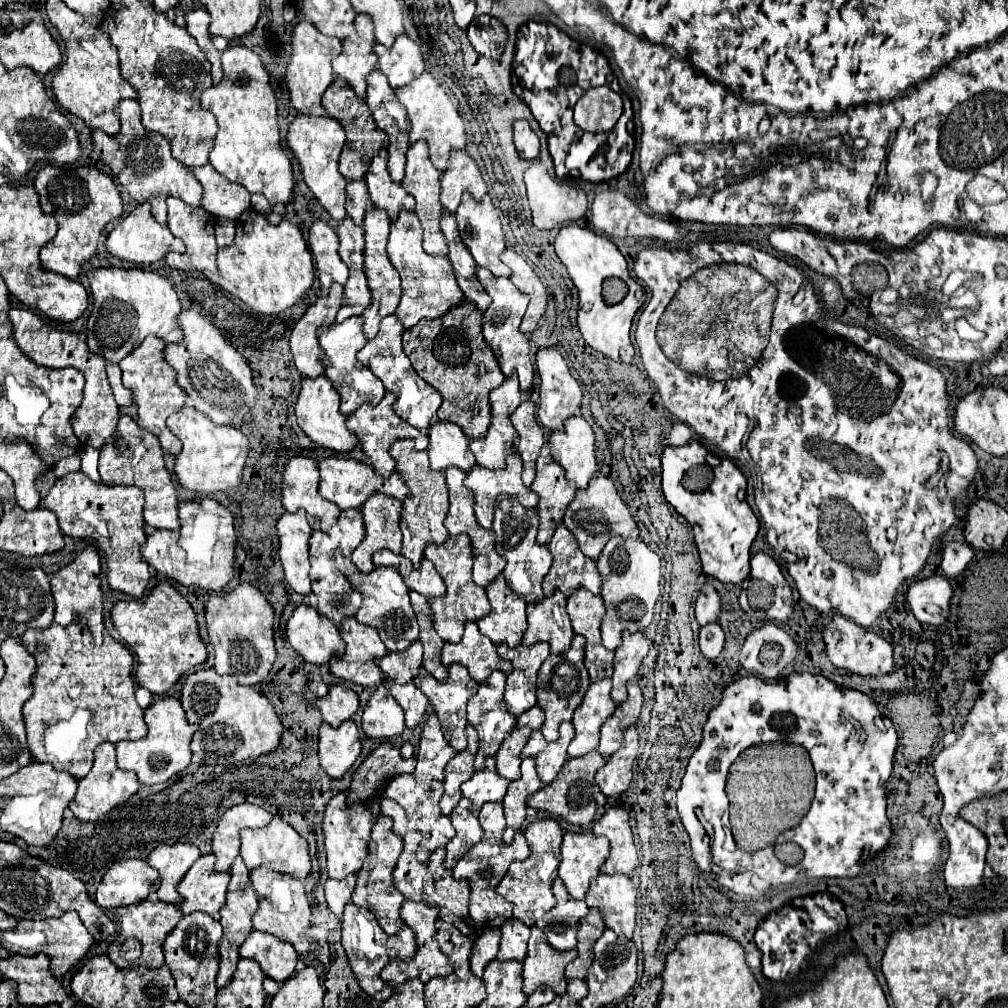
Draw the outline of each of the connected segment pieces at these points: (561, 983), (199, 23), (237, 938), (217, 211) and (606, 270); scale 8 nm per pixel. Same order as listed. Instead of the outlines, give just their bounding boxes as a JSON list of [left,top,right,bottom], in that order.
[[522,927,576,995],[182,7,222,85],[216,885,258,987],[190,163,250,219],[556,225,646,363]]

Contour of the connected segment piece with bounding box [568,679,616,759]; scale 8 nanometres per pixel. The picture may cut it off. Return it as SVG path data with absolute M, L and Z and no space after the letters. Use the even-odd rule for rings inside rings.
M610 679L590 683L582 705L576 709L574 719L572 719L576 727L576 737L572 739L568 747L570 759L582 757L598 747L600 727L616 709L616 703L610 697L610 689L612 689Z

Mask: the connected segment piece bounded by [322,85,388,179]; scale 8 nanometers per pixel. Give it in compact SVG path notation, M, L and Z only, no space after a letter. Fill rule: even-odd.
M330 85L322 97L322 107L328 111L330 117L338 119L340 125L346 129L346 145L340 155L340 173L346 179L362 179L364 173L368 171L368 163L372 161L372 155L376 155L376 151L380 147L388 147L388 135L372 119L372 113L370 113L366 101L356 97L352 87L348 87L348 85L346 87Z

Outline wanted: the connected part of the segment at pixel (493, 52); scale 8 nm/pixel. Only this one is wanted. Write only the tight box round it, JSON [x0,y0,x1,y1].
[468,15,508,59]

